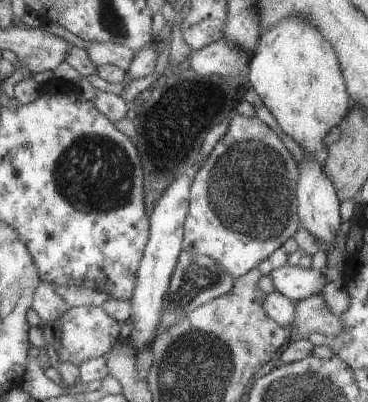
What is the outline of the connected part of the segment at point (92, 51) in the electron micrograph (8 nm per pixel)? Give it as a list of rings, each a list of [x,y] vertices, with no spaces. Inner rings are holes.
[[[85,42],[84,50],[89,59],[96,65],[113,64],[129,71],[135,52],[128,47],[109,42]]]

